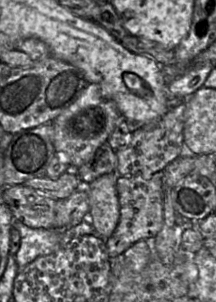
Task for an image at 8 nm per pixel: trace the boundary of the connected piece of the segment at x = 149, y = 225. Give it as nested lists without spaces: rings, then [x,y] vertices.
[[[161,172],[150,178],[140,175],[116,177],[120,218],[113,234],[105,239],[109,257],[116,258],[139,240],[151,240],[163,226],[163,182]]]

